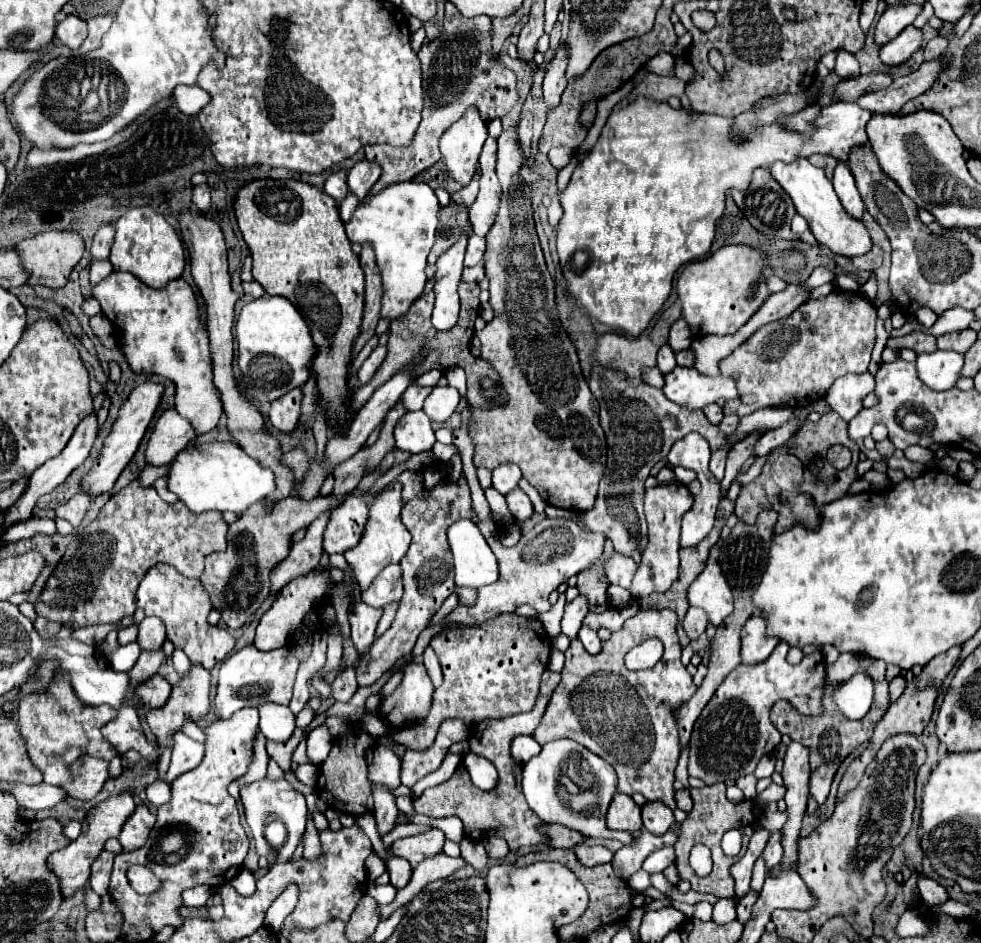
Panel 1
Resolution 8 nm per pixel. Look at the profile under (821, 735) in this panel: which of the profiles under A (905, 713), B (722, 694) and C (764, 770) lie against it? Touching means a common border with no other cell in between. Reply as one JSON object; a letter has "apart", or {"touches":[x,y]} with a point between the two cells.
{"A":{"touches":[878,721]},"B":{"touches":[795,709]},"C":"apart"}

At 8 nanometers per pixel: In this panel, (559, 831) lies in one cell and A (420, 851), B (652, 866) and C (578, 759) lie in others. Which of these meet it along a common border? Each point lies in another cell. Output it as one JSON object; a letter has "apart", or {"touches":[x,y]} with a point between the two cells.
{"A":"apart","B":"apart","C":{"touches":[566,827]}}

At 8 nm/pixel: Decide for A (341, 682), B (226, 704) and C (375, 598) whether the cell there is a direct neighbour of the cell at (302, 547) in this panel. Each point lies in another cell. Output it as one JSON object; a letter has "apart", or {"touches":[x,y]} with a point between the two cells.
{"A":"apart","B":"apart","C":"apart"}

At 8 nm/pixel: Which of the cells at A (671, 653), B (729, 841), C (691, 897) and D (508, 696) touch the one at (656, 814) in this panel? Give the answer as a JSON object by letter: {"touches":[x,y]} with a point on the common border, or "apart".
{"A":{"touches":[662,802]},"B":"apart","C":"apart","D":"apart"}

